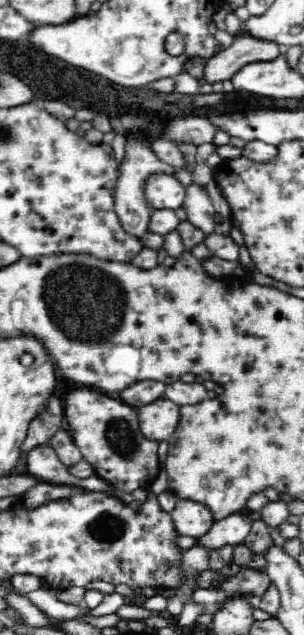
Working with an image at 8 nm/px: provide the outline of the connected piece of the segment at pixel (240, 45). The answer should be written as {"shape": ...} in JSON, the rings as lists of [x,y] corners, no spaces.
{"shape":[[[239,32],[229,48],[217,50],[217,53],[207,60],[202,78],[205,84],[219,84],[231,80],[242,66],[254,62],[273,62],[280,54],[279,45],[254,40]]]}

